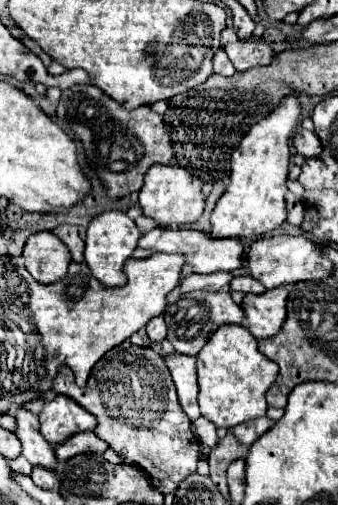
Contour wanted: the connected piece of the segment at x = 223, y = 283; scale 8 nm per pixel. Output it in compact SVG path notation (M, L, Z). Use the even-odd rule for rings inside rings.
M213 272L213 274L191 274L189 278L185 278L181 282L181 292L193 292L193 290L209 290L209 292L217 292L229 286L229 282L233 280L231 272Z

